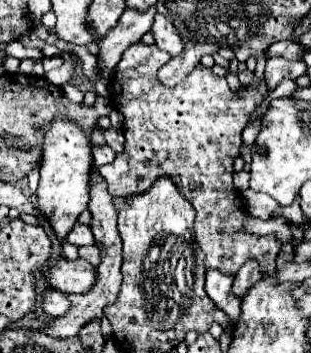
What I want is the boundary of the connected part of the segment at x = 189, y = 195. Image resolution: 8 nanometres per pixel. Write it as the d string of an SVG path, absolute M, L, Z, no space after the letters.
M135 42L123 52L121 62L117 64L117 70L111 78L111 84L113 84L111 98L113 98L113 106L125 116L125 130L123 130L125 148L121 154L117 154L117 160L113 160L107 166L101 166L99 174L107 180L109 194L117 198L129 198L129 196L141 194L149 190L159 176L169 176L179 188L179 192L191 202L191 206L197 212L195 238L199 242L199 248L205 252L205 268L235 276L245 262L255 260L259 262L259 270L263 274L273 274L275 260L283 244L275 234L253 236L245 232L247 210L241 194L233 186L233 160L241 154L239 148L243 144L241 130L249 122L249 116L261 106L261 100L265 100L265 96L269 94L267 82L263 78L251 86L241 86L239 90L233 92L225 78L215 76L211 68L205 68L199 64L183 82L179 82L173 88L167 88L157 80L157 70L165 62L169 62L169 58L171 58L169 52L159 50L155 44L147 46L143 42Z

